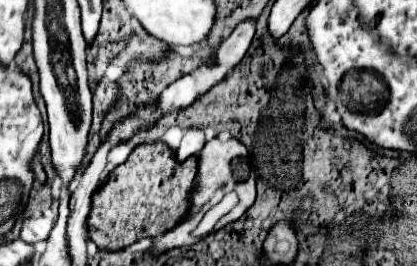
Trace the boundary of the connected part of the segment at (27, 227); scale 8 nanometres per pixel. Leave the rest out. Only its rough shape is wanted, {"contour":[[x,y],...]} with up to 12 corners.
{"contour":[[28,217],[22,223],[20,239],[42,243],[48,239],[52,223]]}

